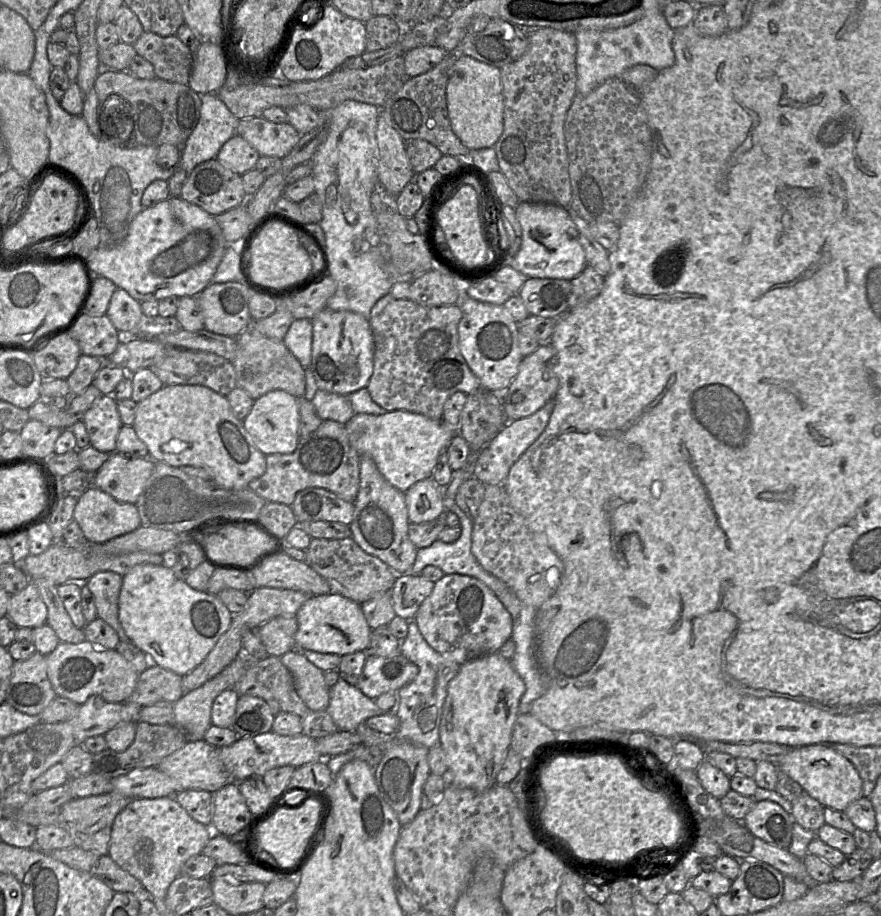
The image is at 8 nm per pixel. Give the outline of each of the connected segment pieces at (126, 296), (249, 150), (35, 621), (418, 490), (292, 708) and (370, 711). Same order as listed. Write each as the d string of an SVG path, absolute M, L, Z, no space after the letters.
M117 288L110 299L106 315L122 335L133 333L143 315L141 302L124 289Z
M235 134L224 143L216 159L226 168L243 175L256 167L260 156L250 143Z
M31 582L19 593L10 595L6 616L19 628L36 628L47 623L47 607L37 586Z
M433 477L412 485L405 491L405 500L411 523L432 521L445 511L444 487Z
M269 656L253 662L233 689L239 696L262 698L275 715L286 712L303 718L309 712L298 696L293 677L280 657Z
M342 678L329 688L326 712L338 727L338 731L356 731L368 718L384 713L374 700Z

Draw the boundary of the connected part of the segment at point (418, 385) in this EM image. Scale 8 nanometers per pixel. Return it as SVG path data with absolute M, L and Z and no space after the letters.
M390 293L371 310L374 336L374 368L367 390L387 411L405 410L442 420L447 399L457 391L471 394L481 389L458 344L458 323L462 310L457 305L422 306L410 299L396 299Z

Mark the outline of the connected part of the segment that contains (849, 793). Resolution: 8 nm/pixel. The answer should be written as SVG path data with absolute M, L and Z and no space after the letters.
M813 744L802 747L794 747L788 750L777 764L779 771L785 773L797 782L809 796L816 799L822 806L838 811L845 811L854 801L863 797L863 781L853 764L844 756L836 752L827 744Z

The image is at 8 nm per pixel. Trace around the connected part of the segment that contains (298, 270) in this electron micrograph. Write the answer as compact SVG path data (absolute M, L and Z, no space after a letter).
M274 220L256 237L251 246L250 275L260 284L286 288L305 278L313 269L313 257L302 243L297 230L287 222Z

